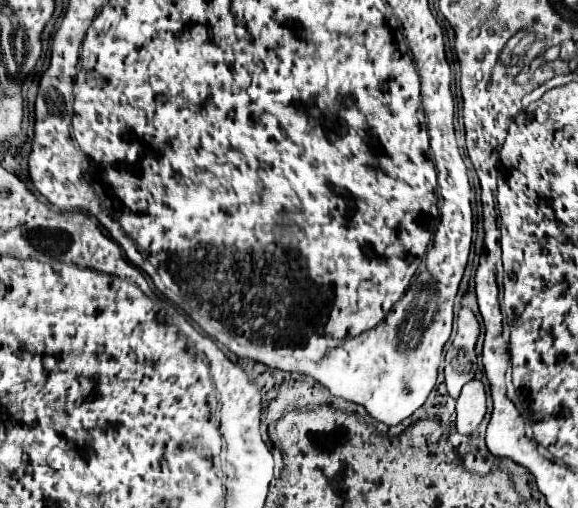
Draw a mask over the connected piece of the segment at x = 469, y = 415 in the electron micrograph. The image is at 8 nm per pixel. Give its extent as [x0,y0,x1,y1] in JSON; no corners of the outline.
[455,379,485,435]

